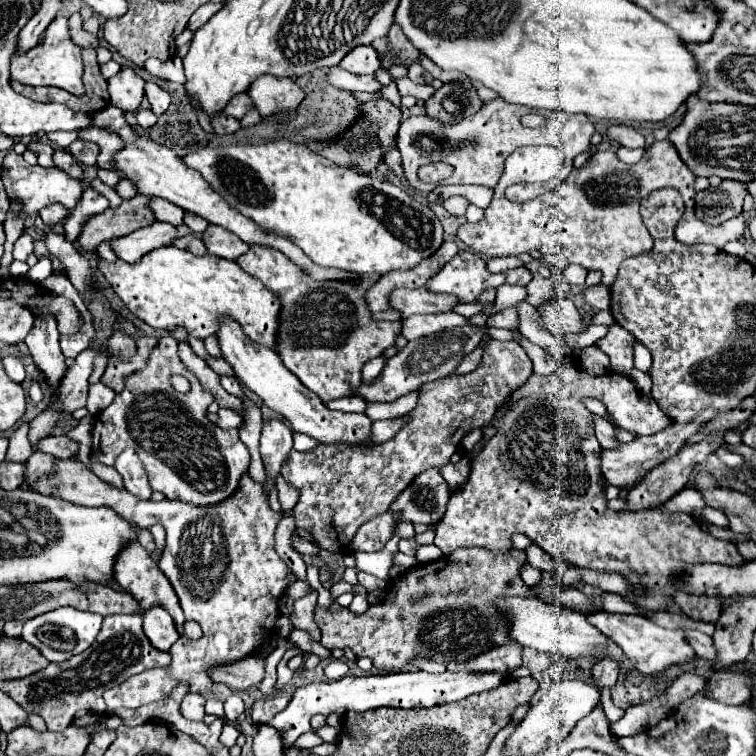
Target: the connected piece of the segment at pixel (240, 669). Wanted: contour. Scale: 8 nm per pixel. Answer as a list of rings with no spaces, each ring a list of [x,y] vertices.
[[[259,656],[241,658],[233,666],[213,666],[209,676],[213,682],[229,684],[233,690],[247,690],[265,678],[265,660]]]

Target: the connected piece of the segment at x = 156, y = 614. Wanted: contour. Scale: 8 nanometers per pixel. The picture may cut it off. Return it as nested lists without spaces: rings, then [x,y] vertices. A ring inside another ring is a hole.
[[[153,606],[143,614],[143,632],[149,638],[151,646],[161,652],[169,652],[169,648],[179,640],[171,616],[161,606]]]

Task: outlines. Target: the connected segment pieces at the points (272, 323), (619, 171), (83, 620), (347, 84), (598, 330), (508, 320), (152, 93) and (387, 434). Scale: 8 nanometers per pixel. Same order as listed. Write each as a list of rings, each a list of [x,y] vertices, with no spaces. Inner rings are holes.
[[[165,246],[145,254],[135,264],[127,264],[123,260],[113,264],[101,262],[99,270],[127,308],[159,332],[185,328],[189,336],[205,340],[207,336],[217,334],[221,318],[227,316],[233,318],[253,342],[263,344],[269,350],[277,348],[281,300],[255,276],[241,270],[233,260],[211,254],[195,256],[191,252]]]
[[[669,140],[655,142],[653,146],[649,146],[645,150],[643,160],[639,164],[633,164],[633,166],[617,160],[613,150],[605,150],[605,152],[597,150],[583,168],[575,168],[569,174],[569,178],[565,182],[561,182],[555,190],[551,190],[551,192],[547,192],[539,198],[533,198],[529,202],[523,202],[523,204],[509,202],[503,196],[503,188],[497,186],[491,204],[485,208],[485,218],[477,224],[467,222],[467,224],[459,226],[457,236],[469,248],[473,248],[475,252],[479,252],[487,258],[519,256],[519,254],[531,252],[531,250],[537,250],[541,254],[561,254],[561,256],[567,258],[567,262],[581,264],[587,270],[601,270],[603,273],[601,284],[609,288],[613,284],[613,278],[617,276],[619,264],[625,258],[645,254],[645,252],[649,252],[649,248],[653,248],[653,238],[649,236],[649,230],[645,228],[645,224],[639,216],[639,202],[641,202],[641,198],[647,196],[647,192],[653,192],[657,188],[671,186],[671,188],[679,190],[683,200],[685,200],[685,212],[683,212],[683,216],[681,216],[681,220],[675,228],[675,238],[681,244],[713,244],[717,248],[723,248],[725,242],[739,240],[743,236],[743,232],[745,232],[745,218],[743,216],[731,218],[729,222],[725,222],[721,226],[709,226],[709,224],[695,218],[695,212],[693,212],[693,198],[695,198],[693,182],[695,182],[695,174],[685,166],[685,162],[681,162],[675,146]]]
[[[61,608],[53,612],[45,612],[37,618],[31,618],[23,626],[23,640],[33,644],[49,662],[65,662],[75,654],[85,652],[97,638],[101,630],[101,616],[93,612],[81,612],[73,608]],[[73,632],[73,634],[71,634]]]
[[[341,66],[331,68],[327,80],[329,80],[329,84],[343,88],[343,90],[349,90],[349,92],[379,92],[383,88],[375,80],[375,76],[357,76],[357,74],[343,70]]]
[[[592,325],[582,334],[564,333],[562,337],[572,349],[583,349],[594,345],[595,342],[603,338],[608,331],[608,326]]]
[[[515,306],[505,308],[503,312],[499,312],[499,314],[491,316],[487,324],[489,324],[489,326],[495,326],[495,328],[509,328],[509,330],[517,330],[517,328],[519,328],[519,314],[517,314],[517,308],[515,308]]]
[[[147,82],[145,84],[145,96],[149,100],[149,108],[155,116],[161,116],[167,108],[169,108],[169,102],[171,102],[171,96],[167,90],[159,88],[155,82]]]
[[[401,416],[401,418],[393,418],[393,420],[377,420],[377,422],[373,422],[373,430],[371,430],[373,444],[387,442],[397,430],[401,430],[401,426],[405,426],[407,420],[409,420],[407,416]]]

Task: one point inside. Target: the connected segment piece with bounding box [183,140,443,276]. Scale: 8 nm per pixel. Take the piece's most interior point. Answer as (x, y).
(338, 217)

